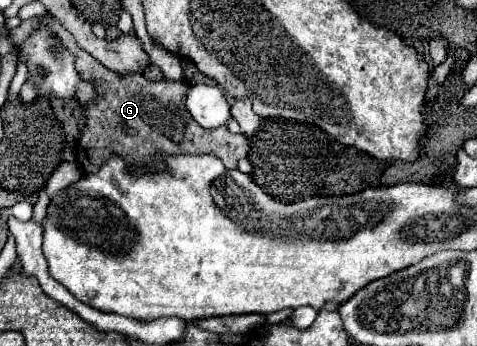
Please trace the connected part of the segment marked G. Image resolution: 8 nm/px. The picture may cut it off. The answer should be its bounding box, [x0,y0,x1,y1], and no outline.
[45,17,249,175]

